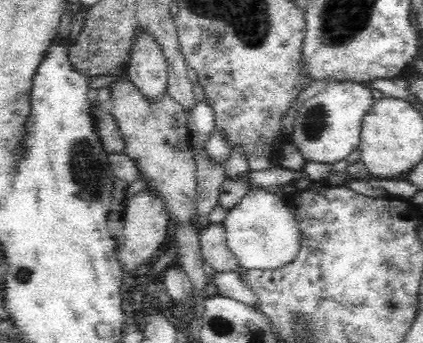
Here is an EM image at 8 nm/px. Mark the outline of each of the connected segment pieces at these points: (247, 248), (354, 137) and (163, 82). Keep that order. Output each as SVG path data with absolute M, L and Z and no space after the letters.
M250 189L240 199L223 222L228 248L236 255L240 268L244 271L276 270L296 260L302 231L287 203L287 196L278 191Z
M354 81L336 82L326 91L302 102L293 122L292 144L307 162L331 164L359 149L364 117L375 98L372 89Z
M144 34L136 40L127 77L152 103L168 95L169 73L166 62L163 51L152 36Z

